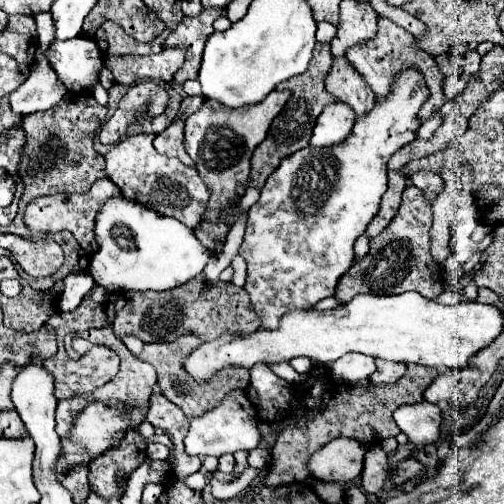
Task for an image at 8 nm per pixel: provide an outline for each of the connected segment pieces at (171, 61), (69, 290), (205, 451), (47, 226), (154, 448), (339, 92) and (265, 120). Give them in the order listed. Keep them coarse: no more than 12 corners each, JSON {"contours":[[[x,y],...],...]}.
{"contours":[[[184,45],[156,55],[106,55],[114,81],[172,81]],[[70,273],[64,279],[60,311],[76,309],[94,287],[88,273]],[[234,389],[190,421],[186,453],[256,449],[256,405]],[[110,179],[88,193],[42,195],[28,203],[34,233],[70,231],[94,251],[94,217],[120,189]],[[150,443],[146,447],[148,459],[164,461],[168,447],[162,443]],[[334,57],[326,89],[356,115],[374,91],[346,57]],[[290,91],[186,119],[186,151],[212,191],[206,221],[242,197],[252,151]]]}

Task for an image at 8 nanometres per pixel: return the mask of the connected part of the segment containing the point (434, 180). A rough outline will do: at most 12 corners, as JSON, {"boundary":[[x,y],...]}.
{"boundary":[[414,173],[410,183],[416,185],[426,199],[438,195],[444,185],[436,173]]}

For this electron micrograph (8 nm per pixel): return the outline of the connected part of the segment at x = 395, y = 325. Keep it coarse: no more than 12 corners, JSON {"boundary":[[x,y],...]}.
{"boundary":[[416,291],[292,309],[278,329],[222,333],[182,367],[294,357],[464,369],[502,333],[492,305]]}

